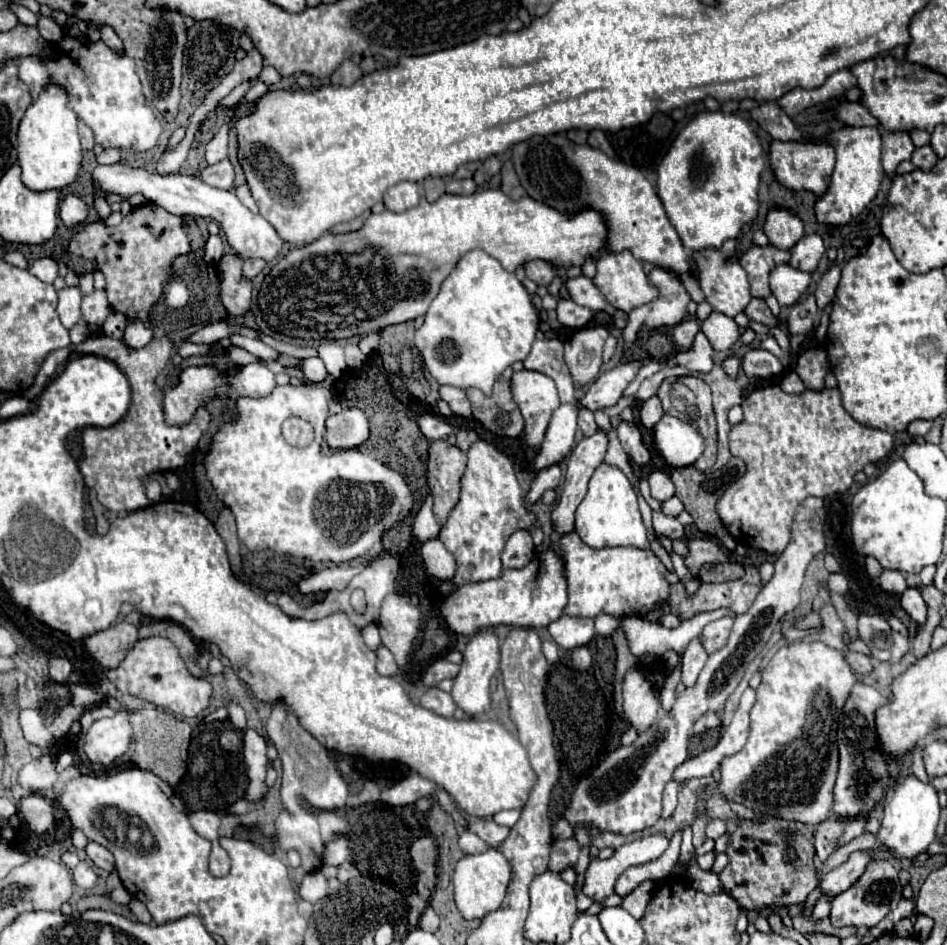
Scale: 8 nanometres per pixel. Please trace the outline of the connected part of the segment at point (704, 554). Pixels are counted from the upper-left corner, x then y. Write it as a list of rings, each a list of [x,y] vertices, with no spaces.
[[[694,538],[688,540],[688,552],[684,556],[684,564],[688,568],[688,572],[698,578],[698,570],[705,563],[722,563],[728,559],[727,551],[716,544],[714,540],[706,540],[706,538]]]

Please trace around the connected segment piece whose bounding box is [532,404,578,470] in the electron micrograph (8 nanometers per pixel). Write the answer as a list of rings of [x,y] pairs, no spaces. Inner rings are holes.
[[[562,404],[554,414],[546,430],[542,448],[532,456],[532,468],[542,470],[552,464],[558,464],[574,446],[578,408],[574,404]]]

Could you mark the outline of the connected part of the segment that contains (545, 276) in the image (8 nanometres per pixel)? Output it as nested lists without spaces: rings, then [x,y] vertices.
[[[530,260],[524,264],[524,270],[526,270],[526,276],[538,286],[548,286],[554,278],[554,268],[546,260]]]

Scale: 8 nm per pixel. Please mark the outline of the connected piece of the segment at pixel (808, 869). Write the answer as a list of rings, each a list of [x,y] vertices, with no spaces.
[[[758,816],[760,822],[742,820],[738,828],[732,832],[732,842],[728,844],[726,854],[730,856],[728,866],[720,872],[720,880],[726,892],[736,898],[736,902],[746,910],[762,910],[762,908],[780,908],[800,904],[808,898],[808,894],[816,888],[816,868],[814,868],[814,830],[800,822],[788,822],[780,818]]]

